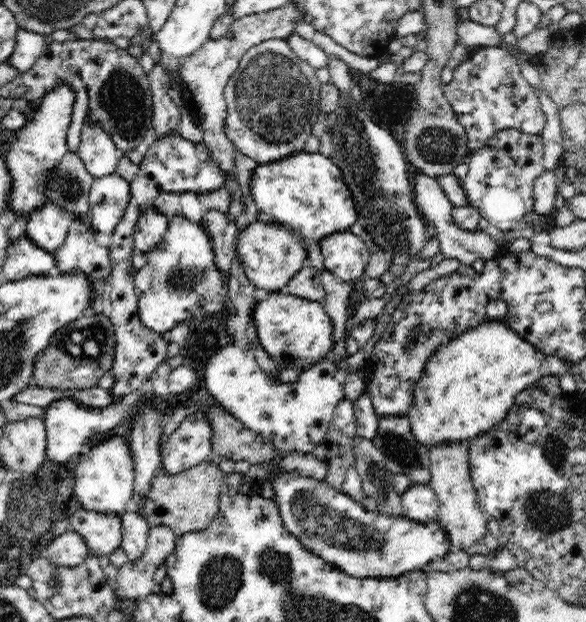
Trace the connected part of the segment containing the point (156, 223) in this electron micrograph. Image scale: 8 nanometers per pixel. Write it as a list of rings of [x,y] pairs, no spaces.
[[[153,209],[140,217],[133,239],[136,253],[146,254],[153,251],[154,246],[165,237],[169,229],[168,221],[157,209]]]

